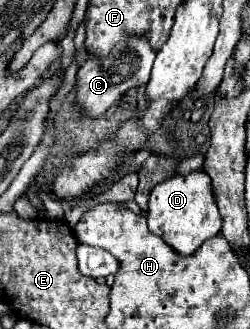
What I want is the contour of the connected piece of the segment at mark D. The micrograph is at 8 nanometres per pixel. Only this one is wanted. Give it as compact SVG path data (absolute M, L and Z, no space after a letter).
M195 170L187 176L173 174L171 178L159 182L149 196L147 222L149 230L161 236L173 250L179 254L193 254L205 240L221 232L221 214L211 186L211 176L203 170Z

